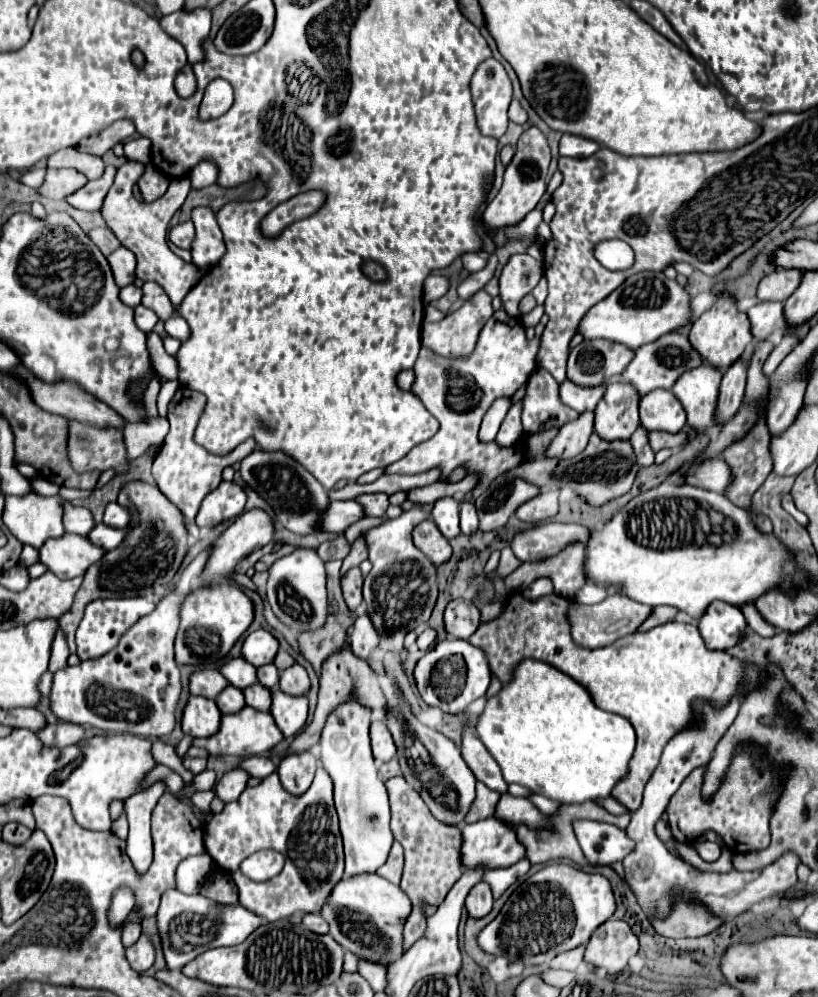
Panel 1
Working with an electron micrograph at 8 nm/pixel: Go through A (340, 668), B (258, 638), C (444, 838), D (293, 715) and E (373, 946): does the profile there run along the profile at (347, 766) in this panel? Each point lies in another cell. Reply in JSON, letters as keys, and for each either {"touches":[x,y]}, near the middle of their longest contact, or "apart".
{"A":{"touches":[336,708]},"B":"apart","C":{"touches":[389,811]},"D":"apart","E":{"touches":[360,874]}}

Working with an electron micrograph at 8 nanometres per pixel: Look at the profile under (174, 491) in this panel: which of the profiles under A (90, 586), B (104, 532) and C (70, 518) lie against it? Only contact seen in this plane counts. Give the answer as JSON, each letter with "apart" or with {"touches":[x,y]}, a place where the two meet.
{"A":{"touches":[171,501]},"B":"apart","C":"apart"}

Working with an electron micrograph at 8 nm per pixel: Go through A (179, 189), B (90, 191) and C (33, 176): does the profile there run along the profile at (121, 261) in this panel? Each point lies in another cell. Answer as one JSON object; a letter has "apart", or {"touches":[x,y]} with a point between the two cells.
{"A":{"touches":[134,256]},"B":"apart","C":"apart"}

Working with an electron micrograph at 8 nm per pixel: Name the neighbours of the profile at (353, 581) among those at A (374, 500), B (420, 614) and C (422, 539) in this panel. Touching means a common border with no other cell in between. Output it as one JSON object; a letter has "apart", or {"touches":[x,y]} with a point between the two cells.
{"A":"apart","B":{"touches":[361,591]},"C":"apart"}

